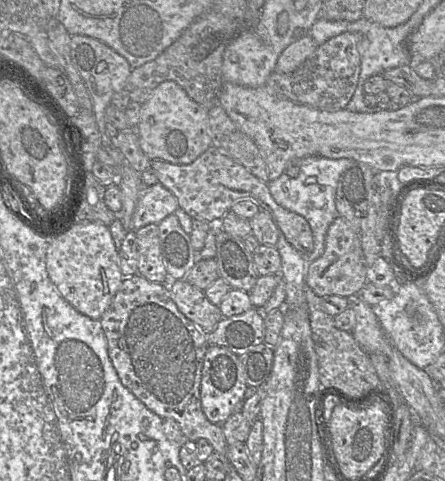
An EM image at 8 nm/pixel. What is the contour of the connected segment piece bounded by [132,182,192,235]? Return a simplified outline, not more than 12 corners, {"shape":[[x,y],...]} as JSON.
{"shape":[[161,183],[144,186],[132,216],[133,231],[174,213],[183,230],[192,218]]}

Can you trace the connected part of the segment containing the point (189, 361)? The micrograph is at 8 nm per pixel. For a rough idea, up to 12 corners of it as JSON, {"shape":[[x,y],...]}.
{"shape":[[125,277],[99,321],[123,386],[226,456],[201,406],[207,334],[169,281]]}

